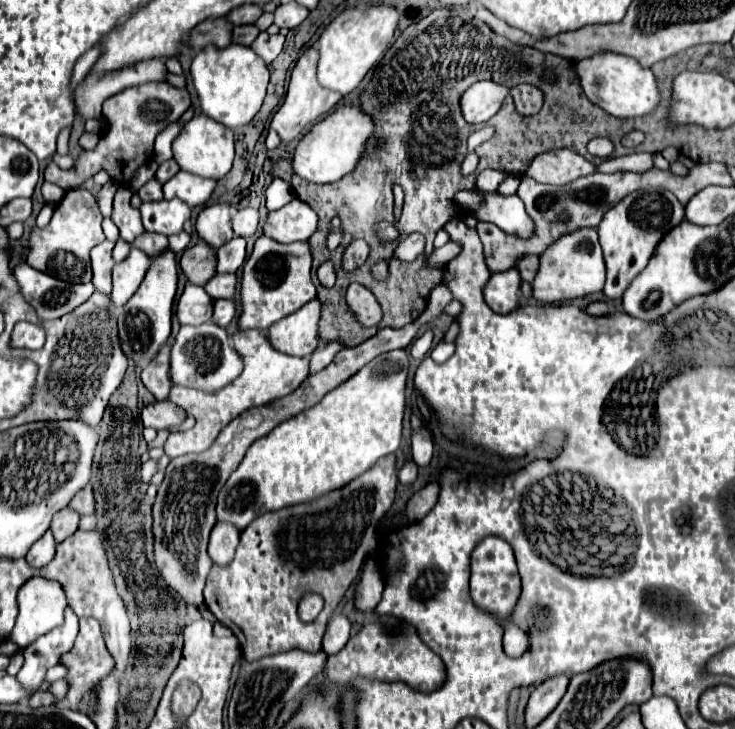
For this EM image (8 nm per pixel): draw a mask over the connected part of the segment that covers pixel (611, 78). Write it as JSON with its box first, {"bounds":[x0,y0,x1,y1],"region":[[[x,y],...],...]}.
{"bounds":[572,51,660,117],"region":[[[600,51],[592,57],[572,61],[572,71],[578,75],[584,95],[614,117],[642,117],[650,113],[660,101],[658,85],[652,71],[642,67],[632,57],[612,51]]]}

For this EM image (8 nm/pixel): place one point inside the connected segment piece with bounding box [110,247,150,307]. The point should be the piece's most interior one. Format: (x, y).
(126, 278)

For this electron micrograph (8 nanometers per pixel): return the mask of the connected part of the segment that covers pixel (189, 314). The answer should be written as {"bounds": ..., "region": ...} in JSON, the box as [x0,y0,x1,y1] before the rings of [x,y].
{"bounds":[176,283,214,327],"region":[[[188,283],[184,287],[182,297],[178,299],[176,317],[178,317],[180,325],[196,327],[196,325],[202,325],[212,319],[212,305],[214,305],[214,299],[208,297],[208,293],[204,293],[204,287],[196,287],[196,285]]]}

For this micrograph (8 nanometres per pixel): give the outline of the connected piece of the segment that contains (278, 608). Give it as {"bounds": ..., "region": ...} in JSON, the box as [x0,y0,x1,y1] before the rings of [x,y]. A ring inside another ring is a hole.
{"bounds":[204,455,398,663],"region":[[[388,455],[382,457],[374,467],[370,467],[364,475],[350,481],[342,489],[324,495],[322,499],[314,499],[310,503],[292,505],[280,509],[276,513],[256,517],[240,535],[240,545],[230,565],[226,567],[212,567],[206,587],[204,599],[208,609],[216,615],[216,619],[230,627],[240,641],[242,657],[252,663],[266,655],[284,653],[288,649],[302,649],[308,653],[318,653],[320,643],[326,631],[326,623],[336,611],[338,603],[342,601],[348,587],[358,577],[364,557],[370,553],[374,545],[374,533],[378,521],[386,515],[386,511],[394,503],[398,477],[396,477],[396,457]],[[304,593],[318,593],[324,597],[324,611],[320,617],[309,624],[298,619],[296,607]]]}

